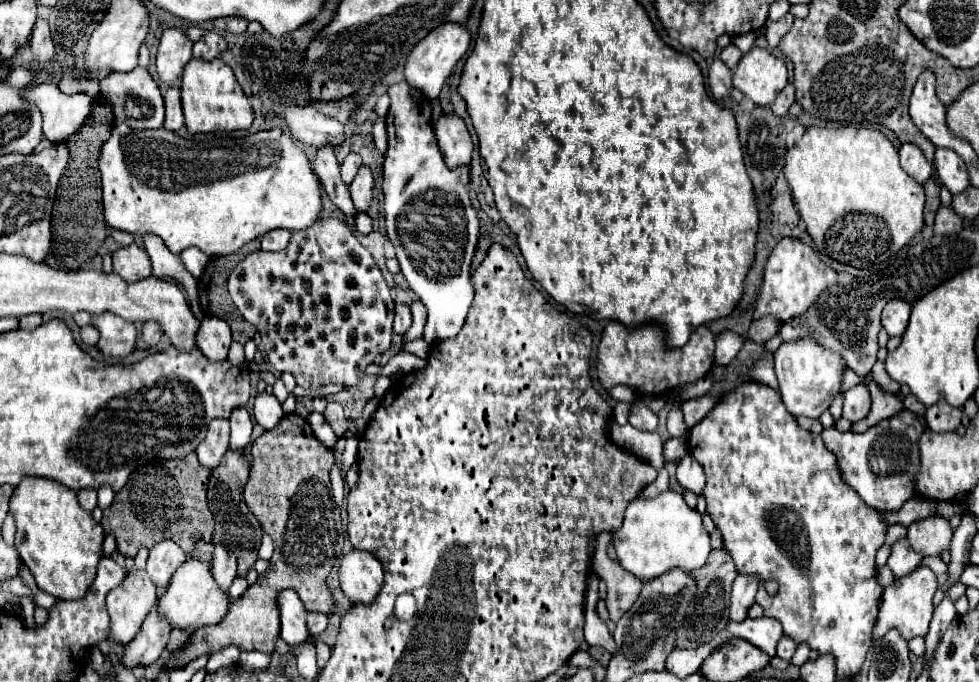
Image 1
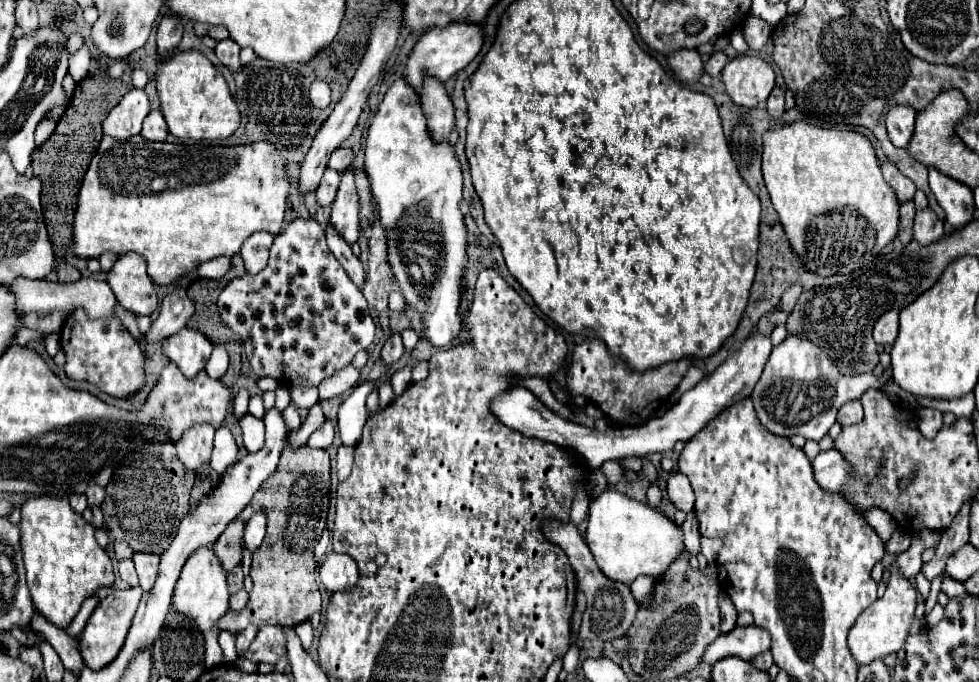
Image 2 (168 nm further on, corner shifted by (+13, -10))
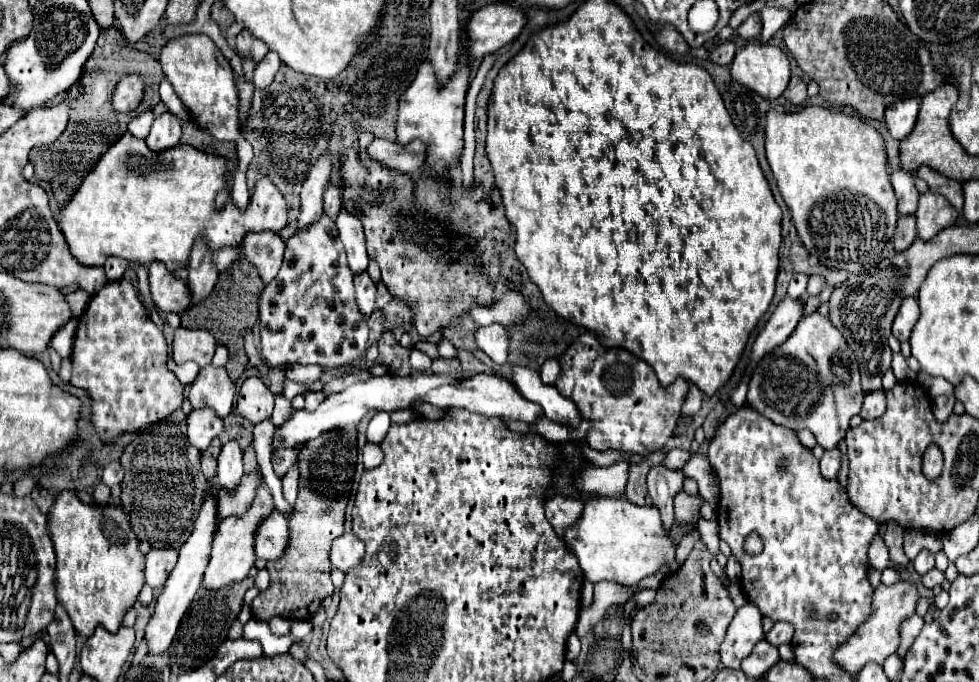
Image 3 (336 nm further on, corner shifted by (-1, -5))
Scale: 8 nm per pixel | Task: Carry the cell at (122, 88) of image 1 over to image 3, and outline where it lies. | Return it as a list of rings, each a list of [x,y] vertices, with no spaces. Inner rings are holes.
[[[146,108],[144,112],[136,114],[136,116],[130,120],[128,132],[134,134],[136,138],[146,138],[146,136],[148,136],[148,130],[150,130],[150,126],[152,126],[152,122],[154,122],[154,112],[152,112],[152,108]]]

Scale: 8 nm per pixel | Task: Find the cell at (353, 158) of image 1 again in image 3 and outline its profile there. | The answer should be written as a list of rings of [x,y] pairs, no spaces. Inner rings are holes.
[[[330,184],[324,192],[324,212],[330,218],[336,218],[342,208],[342,188],[340,184]]]

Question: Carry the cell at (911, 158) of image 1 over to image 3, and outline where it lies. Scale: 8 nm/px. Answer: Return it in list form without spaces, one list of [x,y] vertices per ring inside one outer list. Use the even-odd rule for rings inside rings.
[[[898,168],[892,172],[890,180],[892,180],[894,192],[898,198],[898,212],[900,214],[914,214],[916,206],[918,206],[918,198],[920,198],[916,184],[914,184],[914,172]]]

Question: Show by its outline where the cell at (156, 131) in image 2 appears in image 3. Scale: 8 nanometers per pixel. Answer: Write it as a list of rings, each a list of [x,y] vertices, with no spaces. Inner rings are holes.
[[[164,112],[154,120],[146,144],[152,150],[166,150],[176,146],[180,136],[182,136],[182,120],[172,112]]]

